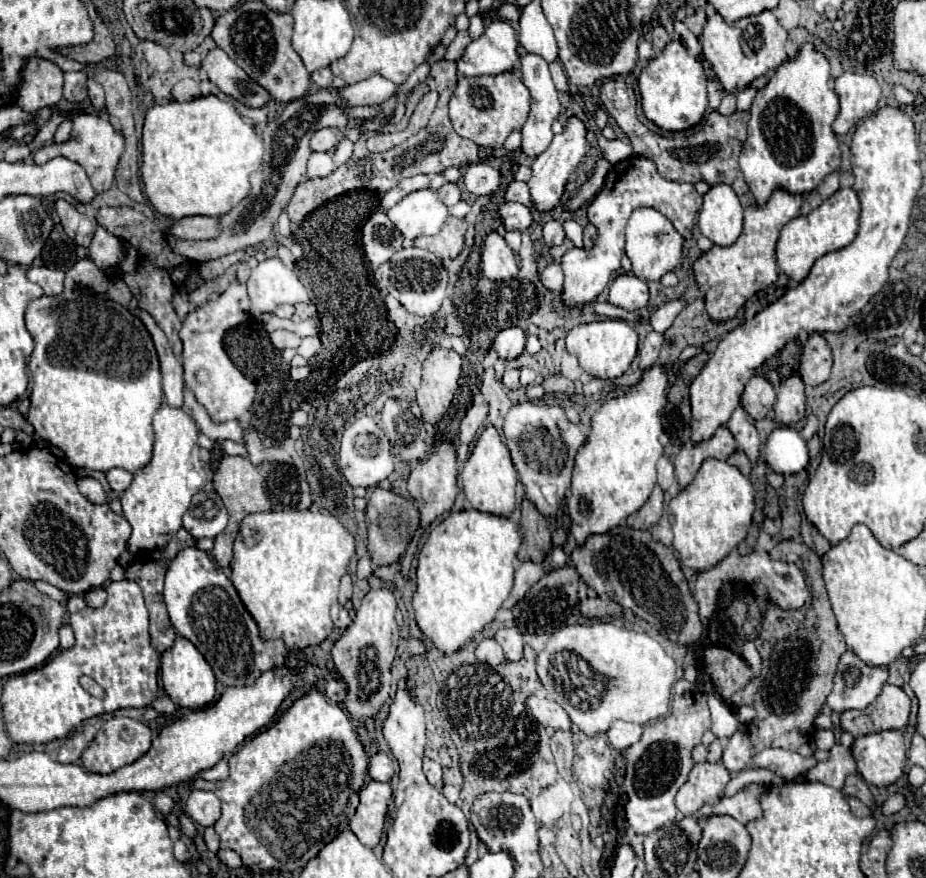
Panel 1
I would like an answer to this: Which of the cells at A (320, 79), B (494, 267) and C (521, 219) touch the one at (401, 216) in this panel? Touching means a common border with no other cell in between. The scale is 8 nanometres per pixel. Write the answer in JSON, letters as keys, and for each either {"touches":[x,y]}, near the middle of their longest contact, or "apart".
{"A":"apart","B":"apart","C":"apart"}

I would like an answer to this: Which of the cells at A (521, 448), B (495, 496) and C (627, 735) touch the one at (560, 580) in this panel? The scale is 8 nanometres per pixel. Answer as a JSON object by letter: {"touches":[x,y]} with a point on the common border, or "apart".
{"A":"apart","B":"apart","C":"apart"}

